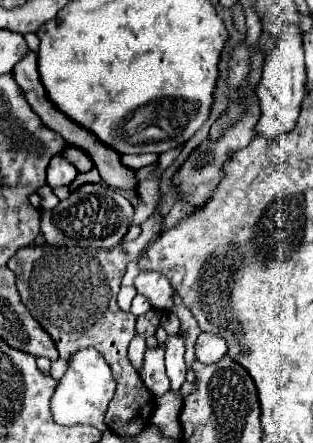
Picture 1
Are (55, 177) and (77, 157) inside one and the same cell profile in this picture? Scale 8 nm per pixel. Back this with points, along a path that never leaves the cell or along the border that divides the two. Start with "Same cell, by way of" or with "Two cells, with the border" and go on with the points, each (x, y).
Two cells, with the border (71, 145), (66, 150), (65, 155), (66, 158), (78, 169), (79, 173)

